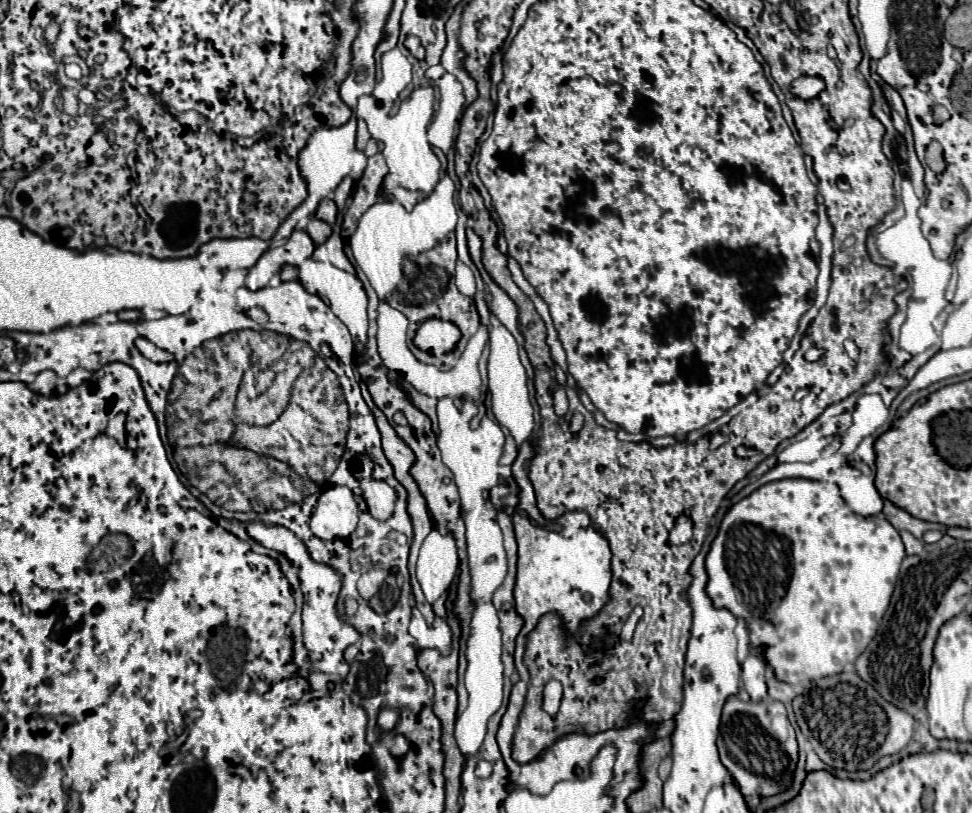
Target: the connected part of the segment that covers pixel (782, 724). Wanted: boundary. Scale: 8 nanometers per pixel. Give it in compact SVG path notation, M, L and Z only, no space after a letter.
M731 696L727 700L727 704L723 706L717 748L719 748L719 756L721 756L723 766L733 776L735 784L739 784L743 796L753 796L755 792L761 796L775 796L775 794L781 794L781 792L791 788L799 750L797 750L795 730L789 724L787 710L781 702L741 702L737 696Z

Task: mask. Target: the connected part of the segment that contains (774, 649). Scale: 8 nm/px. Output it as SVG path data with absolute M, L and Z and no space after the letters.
M789 478L789 480L769 482L729 508L729 512L721 522L719 534L713 540L711 550L705 558L705 568L709 574L709 584L705 590L709 592L709 598L713 600L713 604L717 604L717 608L729 608L735 616L741 616L749 624L751 646L767 646L763 658L767 660L767 666L775 672L777 680L783 680L787 684L799 684L805 680L819 680L825 676L839 674L845 664L853 664L857 656L867 648L867 644L877 634L879 622L883 620L883 614L889 606L903 558L905 558L905 548L899 532L881 514L863 518L851 512L851 508L841 498L837 484L805 480L805 478Z

